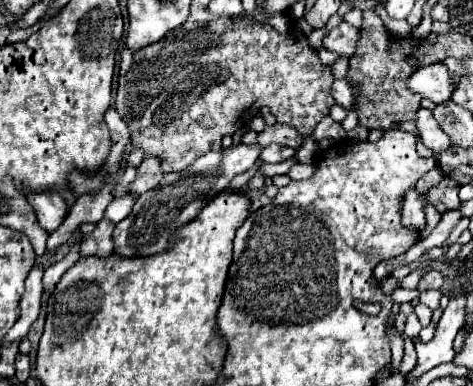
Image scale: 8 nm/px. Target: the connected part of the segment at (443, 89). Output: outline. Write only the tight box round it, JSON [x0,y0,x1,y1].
[410,63,452,103]

